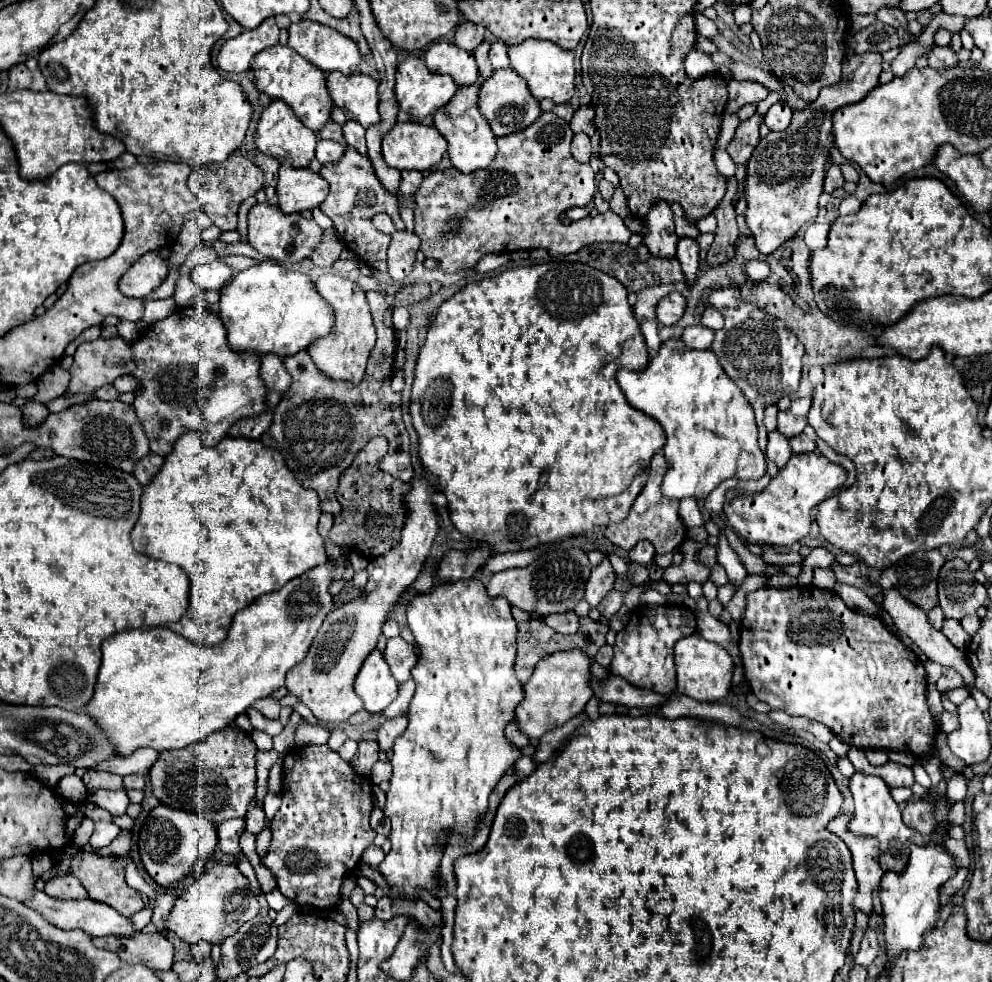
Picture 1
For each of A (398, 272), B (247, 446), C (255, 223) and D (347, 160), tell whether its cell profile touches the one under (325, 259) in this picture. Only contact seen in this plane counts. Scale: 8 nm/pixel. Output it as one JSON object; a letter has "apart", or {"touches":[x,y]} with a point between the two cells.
{"A":"apart","B":"apart","C":{"touches":[316,244]},"D":{"touches":[339,236]}}

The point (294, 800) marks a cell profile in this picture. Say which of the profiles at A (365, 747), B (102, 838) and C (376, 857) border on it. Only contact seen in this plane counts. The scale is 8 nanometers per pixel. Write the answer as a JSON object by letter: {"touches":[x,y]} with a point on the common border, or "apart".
{"A":{"touches":[357,771]},"B":"apart","C":{"touches":[363,851]}}

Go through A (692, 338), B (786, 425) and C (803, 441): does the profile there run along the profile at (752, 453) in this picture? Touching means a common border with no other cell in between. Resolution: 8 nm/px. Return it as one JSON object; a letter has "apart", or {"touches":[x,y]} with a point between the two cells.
{"A":{"touches":[691,348]},"B":"apart","C":"apart"}

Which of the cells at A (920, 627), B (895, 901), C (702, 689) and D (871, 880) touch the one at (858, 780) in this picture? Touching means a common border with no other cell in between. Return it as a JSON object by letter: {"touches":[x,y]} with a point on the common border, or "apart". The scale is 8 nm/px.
{"A":"apart","B":{"touches":[907,861]},"C":"apart","D":{"touches":[867,836]}}

